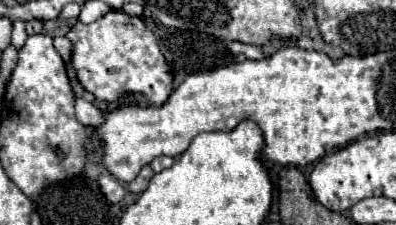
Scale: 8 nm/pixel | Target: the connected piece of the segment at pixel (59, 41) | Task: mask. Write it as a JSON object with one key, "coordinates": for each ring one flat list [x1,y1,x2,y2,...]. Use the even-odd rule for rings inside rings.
{"coordinates":[[54,37,54,47,66,64,71,61,73,47,66,37]]}

